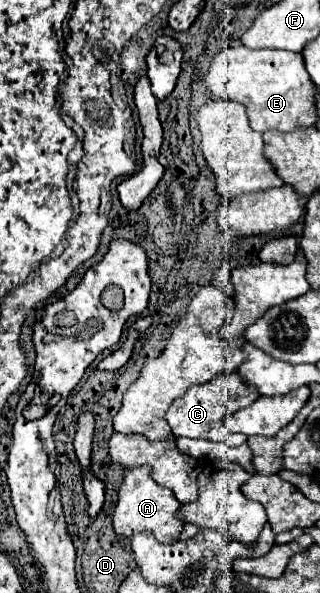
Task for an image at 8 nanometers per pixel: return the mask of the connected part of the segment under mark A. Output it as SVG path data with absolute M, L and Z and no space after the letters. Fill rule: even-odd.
M151 466L131 468L123 478L123 484L119 486L117 496L119 496L119 502L113 510L113 528L119 536L133 536L137 532L149 530L163 544L173 544L179 540L179 534L185 526L185 522L179 518L181 504L171 494L171 490L159 486L151 478Z

